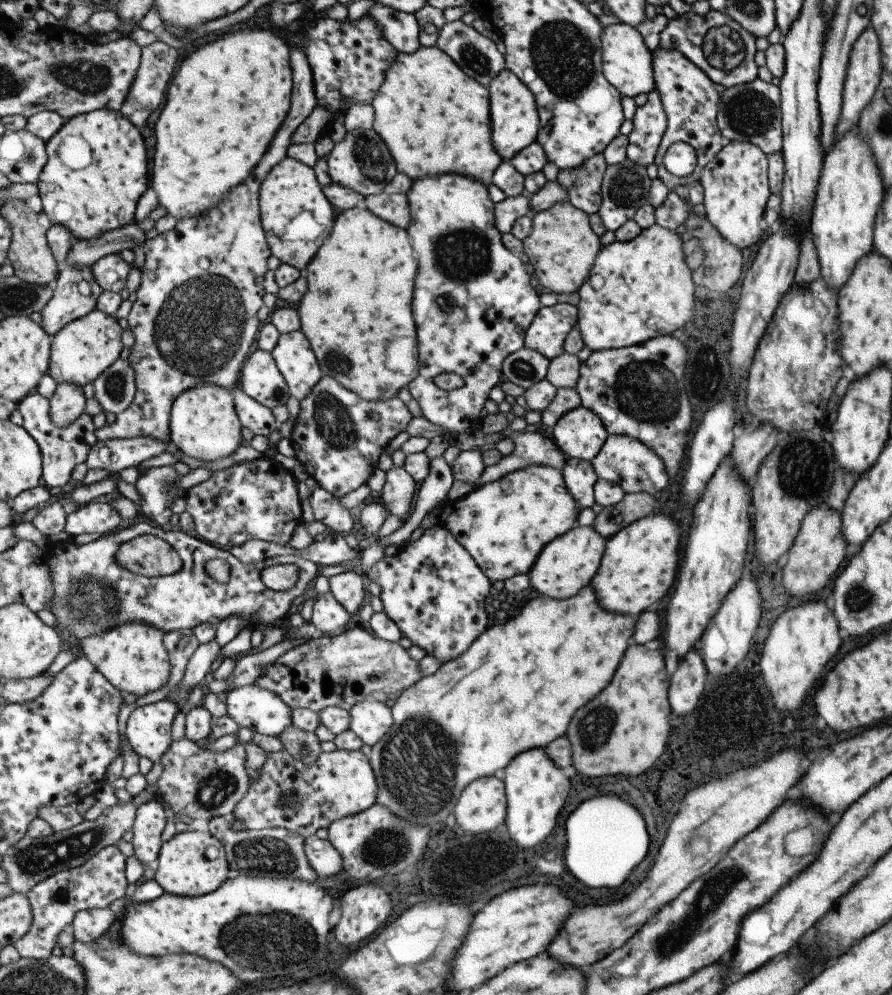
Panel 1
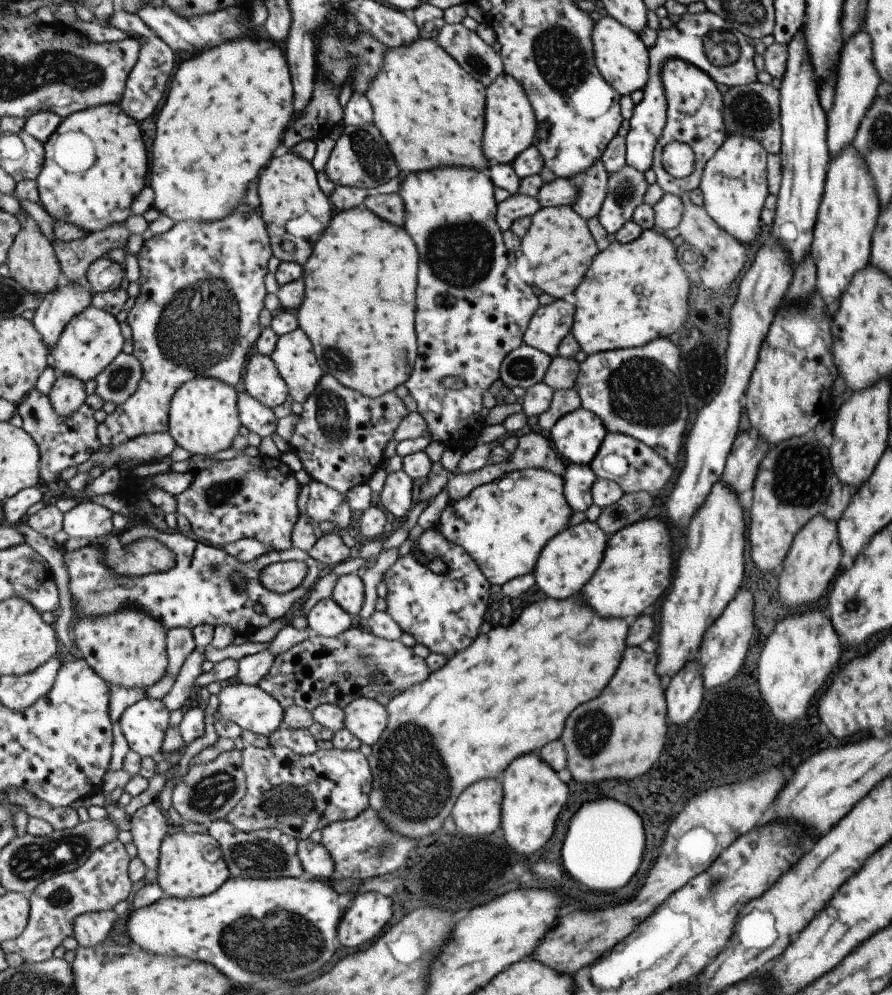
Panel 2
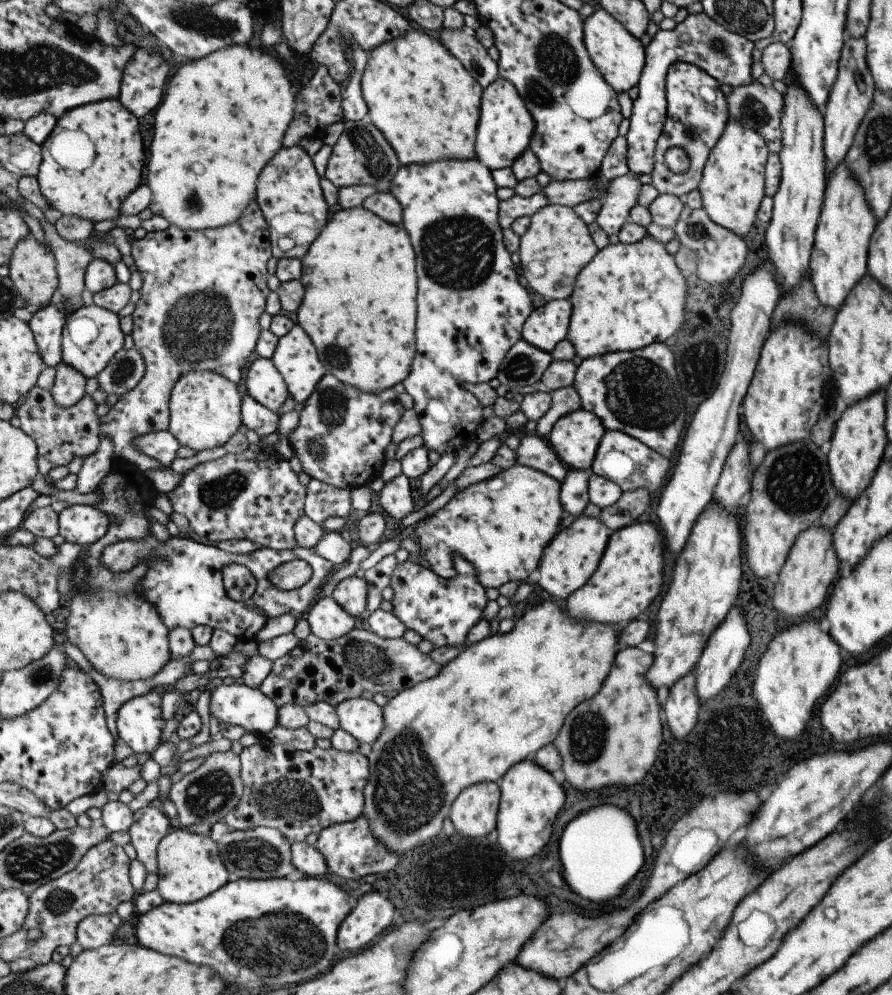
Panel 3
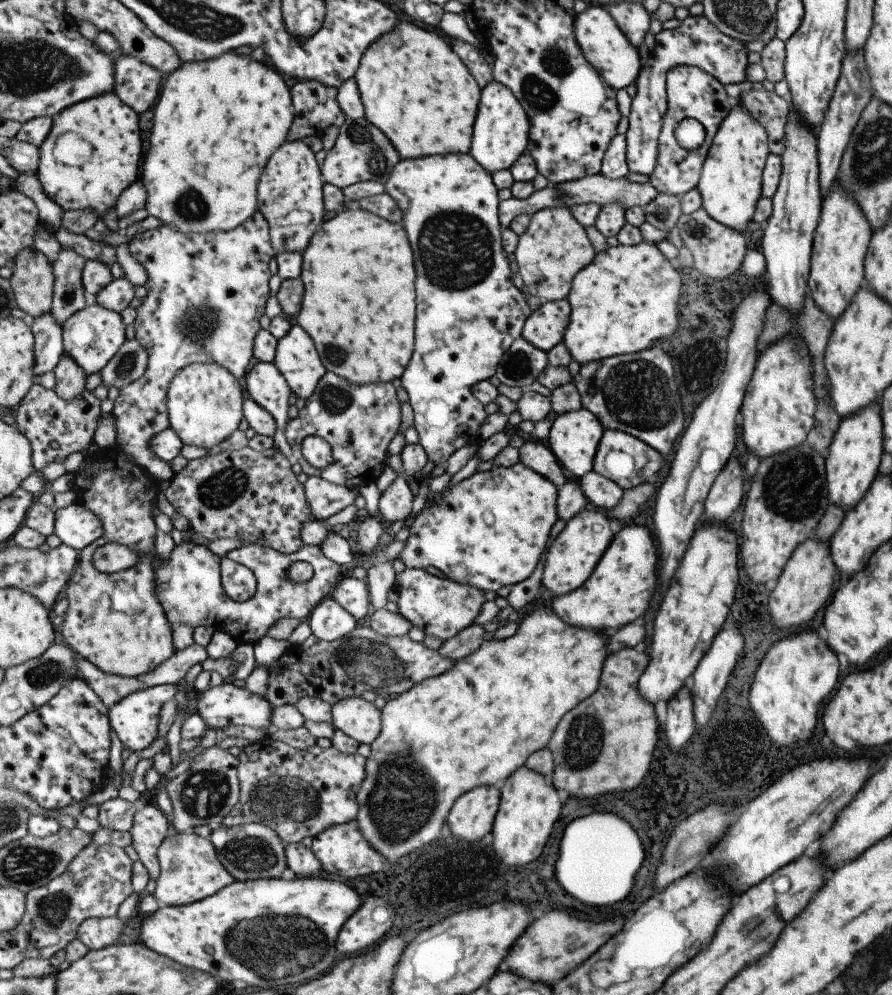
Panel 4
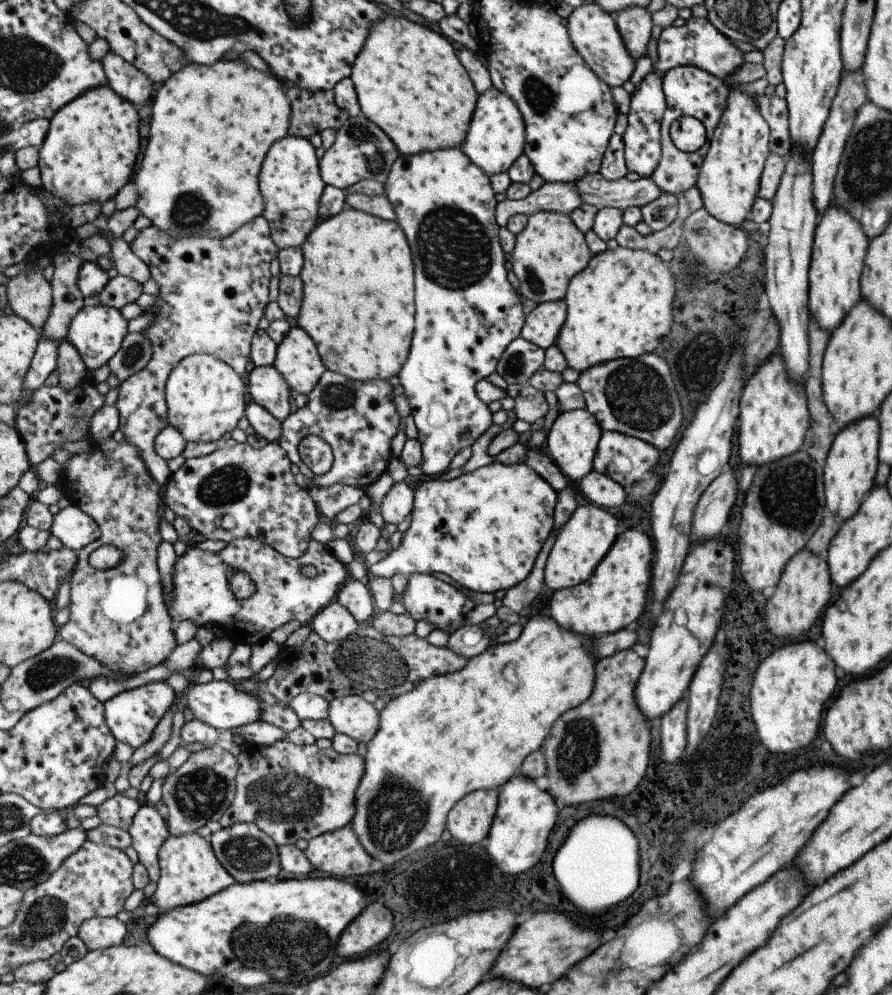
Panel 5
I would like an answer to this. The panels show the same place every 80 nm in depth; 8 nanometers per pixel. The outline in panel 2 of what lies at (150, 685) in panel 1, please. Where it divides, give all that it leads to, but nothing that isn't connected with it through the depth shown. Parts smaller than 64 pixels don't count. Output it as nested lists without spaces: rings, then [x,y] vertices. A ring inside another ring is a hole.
[[[138,606],[127,608],[131,609],[122,609],[108,617],[79,617],[74,627],[75,642],[82,650],[82,657],[111,685],[146,689],[157,684],[168,673],[168,631],[161,622]]]

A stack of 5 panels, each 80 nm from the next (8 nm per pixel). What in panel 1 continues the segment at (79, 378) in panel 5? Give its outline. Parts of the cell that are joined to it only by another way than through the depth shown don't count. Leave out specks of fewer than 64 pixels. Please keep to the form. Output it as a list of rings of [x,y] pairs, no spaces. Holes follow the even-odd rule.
[[[63,383],[57,387],[55,396],[50,398],[50,411],[53,422],[60,427],[68,427],[86,412],[88,399],[82,386]]]

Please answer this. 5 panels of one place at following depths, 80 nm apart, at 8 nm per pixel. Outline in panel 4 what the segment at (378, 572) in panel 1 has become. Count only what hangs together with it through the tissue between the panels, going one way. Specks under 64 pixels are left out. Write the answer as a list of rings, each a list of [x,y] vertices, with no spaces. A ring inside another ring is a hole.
[[[405,568],[396,576],[397,605],[413,627],[426,632],[427,637],[437,637],[442,642],[454,639],[476,622],[485,606],[485,591],[469,583],[460,583],[429,574],[426,569]]]

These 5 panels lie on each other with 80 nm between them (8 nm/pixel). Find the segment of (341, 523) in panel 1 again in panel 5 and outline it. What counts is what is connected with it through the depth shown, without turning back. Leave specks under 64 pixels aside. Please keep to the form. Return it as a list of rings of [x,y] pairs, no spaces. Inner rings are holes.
[[[307,483],[311,496],[318,504],[319,512],[326,520],[335,518],[339,512],[343,512],[345,508],[349,508],[353,504],[359,504],[365,496],[364,489],[351,485],[335,483],[331,487],[322,487],[317,483]]]

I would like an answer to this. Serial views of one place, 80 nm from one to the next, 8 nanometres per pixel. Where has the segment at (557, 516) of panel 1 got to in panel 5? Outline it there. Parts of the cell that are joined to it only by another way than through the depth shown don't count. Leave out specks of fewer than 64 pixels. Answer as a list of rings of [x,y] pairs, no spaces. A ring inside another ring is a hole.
[[[495,462],[493,464],[481,467],[470,473],[460,475],[451,481],[435,480],[424,482],[417,490],[415,490],[414,511],[409,521],[402,528],[402,535],[398,547],[386,556],[383,560],[368,567],[369,575],[377,575],[392,579],[395,575],[405,575],[408,578],[415,574],[433,574],[433,572],[441,572],[441,574],[449,575],[457,584],[468,590],[477,592],[499,592],[499,590],[508,591],[516,584],[522,583],[534,570],[534,566],[538,562],[538,556],[541,554],[544,544],[550,538],[554,530],[555,511],[558,506],[558,492],[547,482],[535,469],[526,463],[516,465],[504,465]]]

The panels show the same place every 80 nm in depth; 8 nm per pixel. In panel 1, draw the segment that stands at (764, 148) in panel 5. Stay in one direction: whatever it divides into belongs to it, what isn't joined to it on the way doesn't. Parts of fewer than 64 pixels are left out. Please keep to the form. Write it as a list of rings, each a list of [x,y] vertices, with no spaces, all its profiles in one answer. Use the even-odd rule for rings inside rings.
[[[748,142],[723,143],[721,150],[703,167],[698,181],[703,191],[702,204],[705,209],[705,217],[717,229],[719,236],[739,250],[757,244],[757,240],[763,234],[763,209],[771,193],[768,189],[766,155],[754,144]]]

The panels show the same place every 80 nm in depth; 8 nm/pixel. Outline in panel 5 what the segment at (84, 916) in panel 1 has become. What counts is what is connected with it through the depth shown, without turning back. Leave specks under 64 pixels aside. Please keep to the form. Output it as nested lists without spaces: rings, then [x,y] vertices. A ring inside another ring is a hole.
[[[118,916],[93,917],[82,924],[78,935],[89,950],[106,949],[123,944],[127,926]]]

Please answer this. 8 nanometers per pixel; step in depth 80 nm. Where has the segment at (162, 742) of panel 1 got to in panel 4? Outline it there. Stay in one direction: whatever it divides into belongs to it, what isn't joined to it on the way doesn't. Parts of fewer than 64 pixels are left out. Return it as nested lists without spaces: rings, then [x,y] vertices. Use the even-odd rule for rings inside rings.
[[[239,642],[239,646],[231,656],[215,660],[207,659],[202,663],[203,669],[210,672],[217,671],[224,680],[241,678],[246,681],[256,667],[256,654],[254,645],[249,642]],[[185,679],[180,680],[178,683],[159,685],[146,691],[133,693],[113,708],[110,708],[111,726],[122,740],[124,746],[135,752],[141,752],[141,750],[149,748],[159,736],[164,704],[173,699],[177,692],[185,692],[186,688],[187,683]]]

